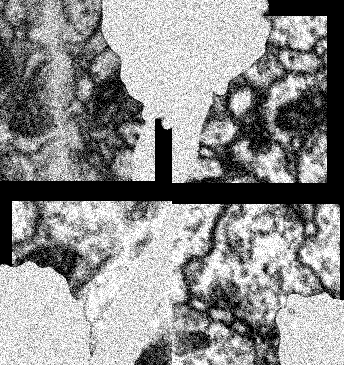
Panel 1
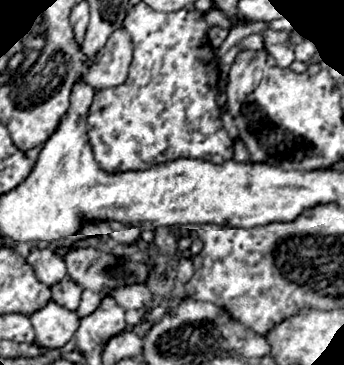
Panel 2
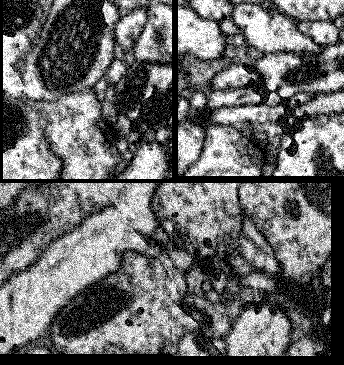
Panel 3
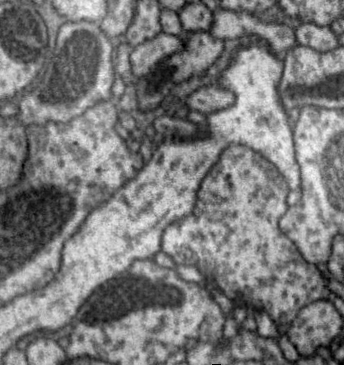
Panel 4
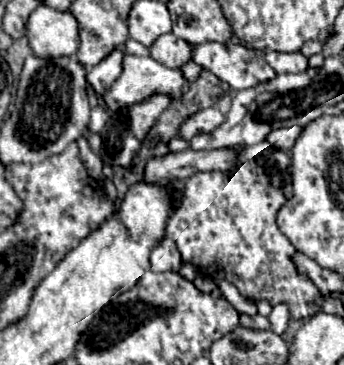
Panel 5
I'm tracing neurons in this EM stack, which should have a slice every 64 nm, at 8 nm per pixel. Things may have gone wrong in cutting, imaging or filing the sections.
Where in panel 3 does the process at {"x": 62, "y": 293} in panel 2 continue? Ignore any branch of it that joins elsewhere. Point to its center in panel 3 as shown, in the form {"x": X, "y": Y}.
{"x": 207, "y": 2}

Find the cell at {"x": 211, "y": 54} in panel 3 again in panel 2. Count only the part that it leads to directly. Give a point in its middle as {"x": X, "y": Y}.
{"x": 135, "y": 296}

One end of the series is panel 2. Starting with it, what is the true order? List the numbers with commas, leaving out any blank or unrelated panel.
2, 4, 1, 5, 3

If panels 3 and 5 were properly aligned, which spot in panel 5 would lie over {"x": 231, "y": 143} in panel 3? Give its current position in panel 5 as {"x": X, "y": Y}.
{"x": 216, "y": 185}

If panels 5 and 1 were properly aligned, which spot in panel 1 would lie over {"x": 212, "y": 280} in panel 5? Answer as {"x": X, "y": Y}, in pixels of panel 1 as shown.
{"x": 230, "y": 311}

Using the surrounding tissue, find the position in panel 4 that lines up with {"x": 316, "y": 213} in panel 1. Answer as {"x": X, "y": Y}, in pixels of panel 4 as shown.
{"x": 297, "y": 180}

